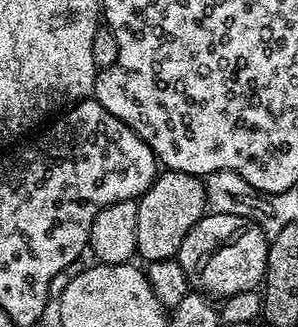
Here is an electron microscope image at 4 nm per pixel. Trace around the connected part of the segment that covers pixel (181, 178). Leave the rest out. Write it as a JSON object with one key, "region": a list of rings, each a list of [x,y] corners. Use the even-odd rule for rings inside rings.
{"region":[[[163,170],[156,175],[155,181],[149,186],[149,190],[145,190],[145,194],[140,196],[137,201],[137,246],[136,253],[141,257],[144,256],[144,261],[150,262],[152,260],[170,260],[178,257],[179,247],[181,242],[185,242],[185,234],[189,234],[189,230],[193,230],[193,226],[197,226],[197,222],[202,216],[208,215],[209,209],[207,207],[207,186],[200,177],[193,174],[185,174],[184,172],[172,172],[170,170]]]}

